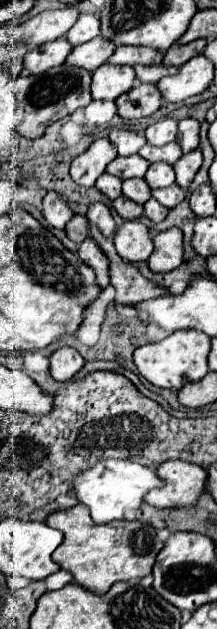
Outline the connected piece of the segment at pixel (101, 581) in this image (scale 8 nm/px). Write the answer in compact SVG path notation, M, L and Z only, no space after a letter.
M83 503L51 513L45 523L63 531L65 535L59 549L53 551L53 561L59 563L61 569L69 571L75 583L95 595L107 593L109 587L117 581L129 581L135 577L141 579L149 575L155 557L163 547L151 525L141 521L113 521L107 525L97 525L89 517L89 509Z

